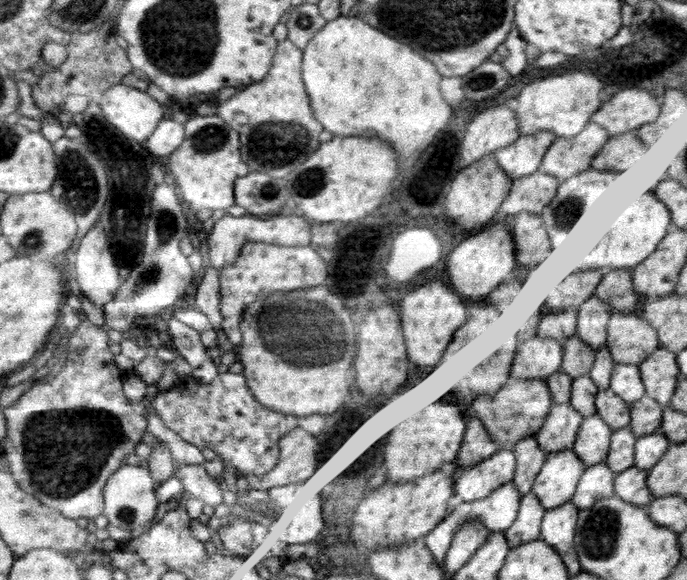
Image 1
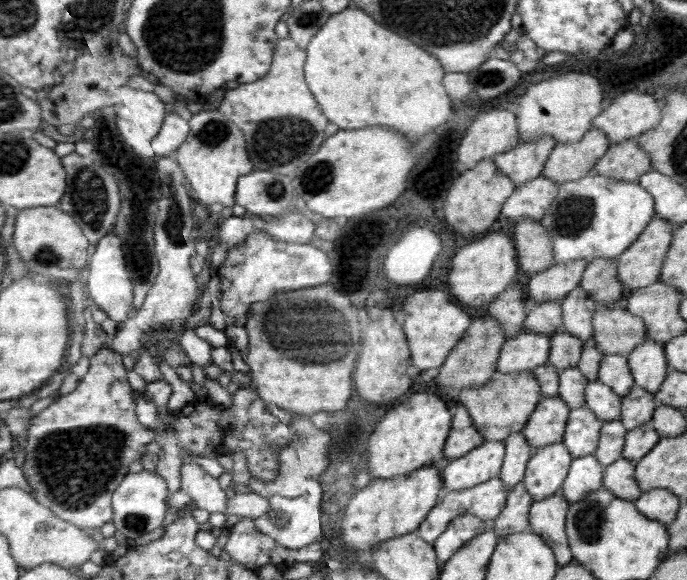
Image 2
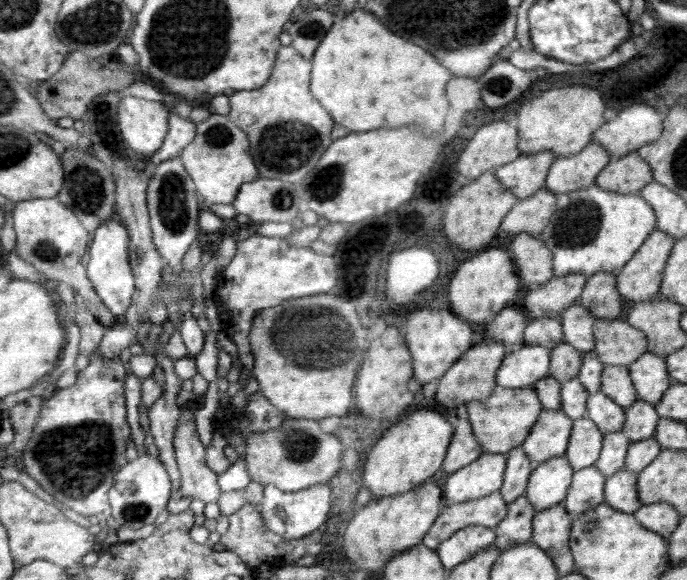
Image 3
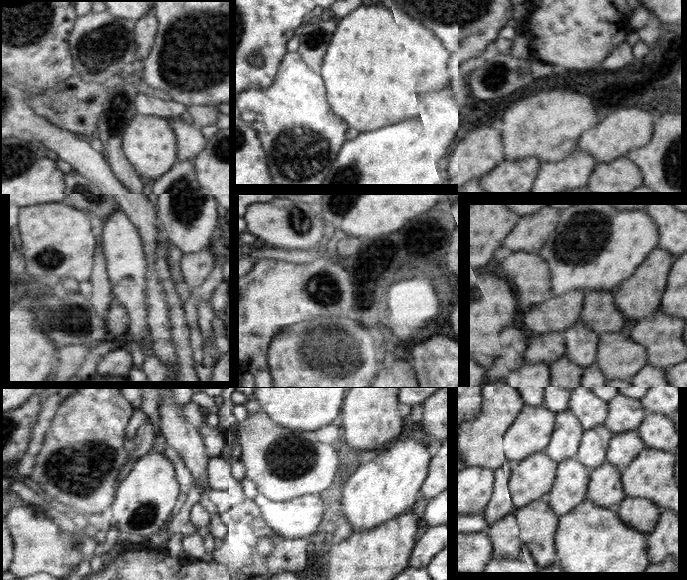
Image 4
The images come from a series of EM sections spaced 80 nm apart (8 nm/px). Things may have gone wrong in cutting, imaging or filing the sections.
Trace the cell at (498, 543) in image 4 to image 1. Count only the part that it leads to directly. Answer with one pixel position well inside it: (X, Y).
(527, 528)

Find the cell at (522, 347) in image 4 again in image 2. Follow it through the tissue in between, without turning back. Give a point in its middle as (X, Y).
(509, 308)

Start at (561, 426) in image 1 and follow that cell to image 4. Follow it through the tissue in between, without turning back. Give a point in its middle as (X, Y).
(530, 433)

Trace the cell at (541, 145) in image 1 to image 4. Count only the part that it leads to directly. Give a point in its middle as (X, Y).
(512, 180)

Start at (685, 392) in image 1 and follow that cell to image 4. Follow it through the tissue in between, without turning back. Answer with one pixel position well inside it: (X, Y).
(665, 397)

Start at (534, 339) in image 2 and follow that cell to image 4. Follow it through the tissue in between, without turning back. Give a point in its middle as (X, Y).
(528, 382)

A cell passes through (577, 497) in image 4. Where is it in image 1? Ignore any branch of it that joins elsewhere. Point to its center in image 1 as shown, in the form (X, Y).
(598, 483)

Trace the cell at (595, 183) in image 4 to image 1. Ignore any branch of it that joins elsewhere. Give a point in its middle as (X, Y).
(624, 153)

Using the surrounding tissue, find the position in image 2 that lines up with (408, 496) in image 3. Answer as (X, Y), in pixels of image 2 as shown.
(405, 489)

